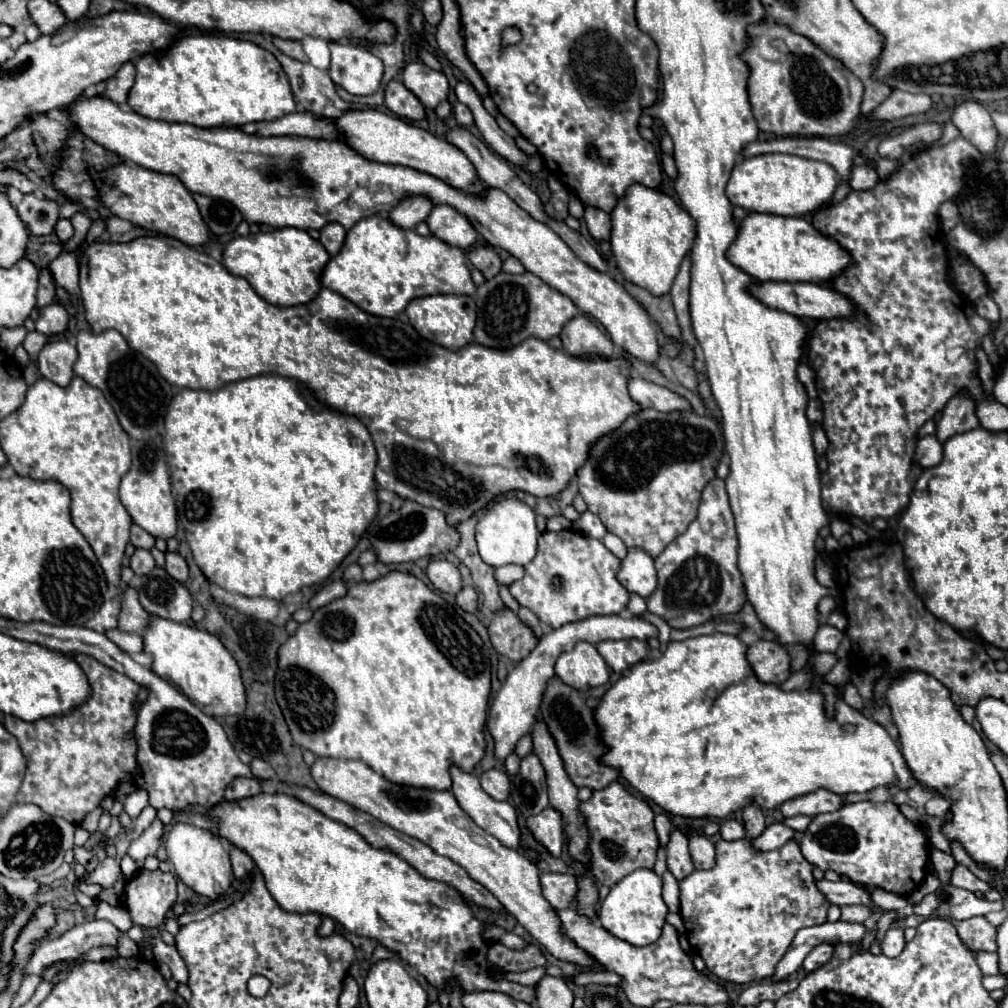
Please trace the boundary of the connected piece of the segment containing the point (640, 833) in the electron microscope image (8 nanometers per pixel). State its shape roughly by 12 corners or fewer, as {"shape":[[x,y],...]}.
{"shape":[[612,782],[580,804],[590,872],[654,868],[654,812]]}

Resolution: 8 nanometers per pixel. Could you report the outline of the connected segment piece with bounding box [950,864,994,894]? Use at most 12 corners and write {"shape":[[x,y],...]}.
{"shape":[[956,864],[950,884],[982,892],[994,890],[988,882],[976,878],[966,866]]}

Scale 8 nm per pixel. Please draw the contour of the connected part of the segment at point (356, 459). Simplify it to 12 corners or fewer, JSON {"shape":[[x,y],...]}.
{"shape":[[292,378],[178,392],[204,576],[284,600],[378,512],[376,450]]}

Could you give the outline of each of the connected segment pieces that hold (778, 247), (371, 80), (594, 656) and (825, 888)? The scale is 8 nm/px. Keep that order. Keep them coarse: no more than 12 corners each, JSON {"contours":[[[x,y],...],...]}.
{"contours":[[[750,212],[728,260],[760,282],[826,282],[850,256],[808,220]],[[330,42],[330,78],[356,96],[378,90],[384,70],[366,48]],[[578,642],[554,670],[576,690],[602,686],[610,670],[596,646]],[[816,882],[836,906],[872,906],[866,888],[850,882]]]}

